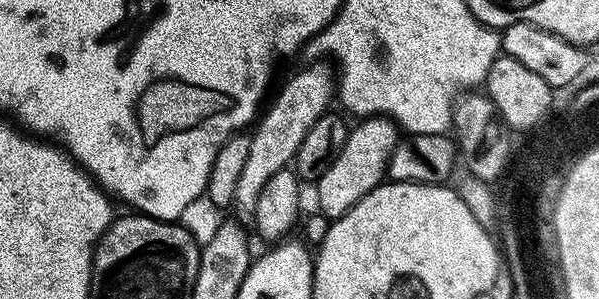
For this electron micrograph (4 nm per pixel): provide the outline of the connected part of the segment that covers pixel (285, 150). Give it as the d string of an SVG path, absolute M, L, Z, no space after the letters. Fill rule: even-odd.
M326 60L314 61L302 66L303 69L297 72L281 89L276 97L271 109L266 113L265 117L254 126L255 131L250 134L249 156L245 159L244 170L237 181L237 191L235 192L234 209L237 209L236 216L245 221L254 216L256 211L257 199L269 179L281 169L286 169L294 160L300 145L305 139L309 129L318 121L328 109L332 106L335 97L336 76L334 66Z

